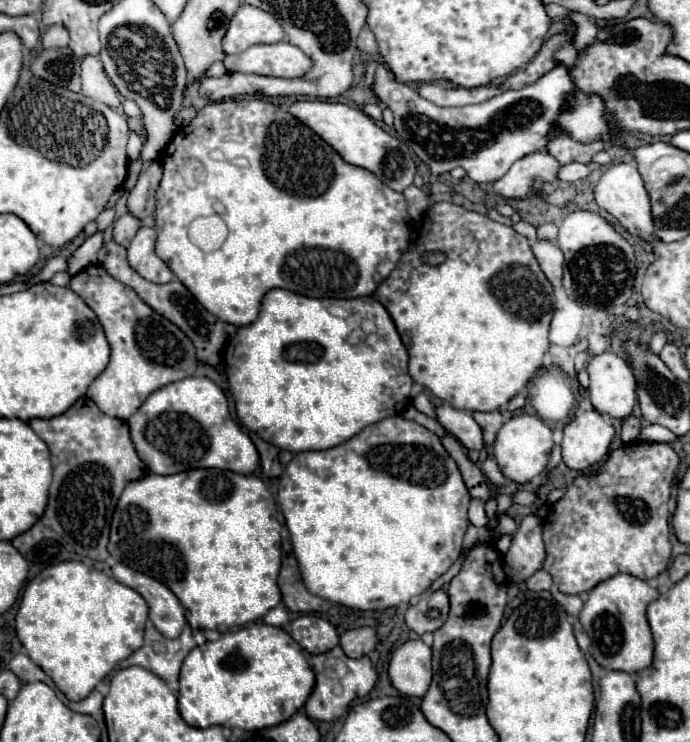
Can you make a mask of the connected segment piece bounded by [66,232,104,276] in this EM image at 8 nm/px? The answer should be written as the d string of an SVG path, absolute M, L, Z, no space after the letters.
M94 232L72 252L72 256L68 258L68 270L66 270L70 276L76 276L80 270L96 264L96 254L98 254L100 246L104 244L102 236L104 236L104 232Z

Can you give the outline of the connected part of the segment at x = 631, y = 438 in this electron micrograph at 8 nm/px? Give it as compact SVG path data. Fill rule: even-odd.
M628 416L622 420L622 428L620 428L620 440L624 444L632 444L638 440L640 436L640 430L642 430L642 424L636 416Z

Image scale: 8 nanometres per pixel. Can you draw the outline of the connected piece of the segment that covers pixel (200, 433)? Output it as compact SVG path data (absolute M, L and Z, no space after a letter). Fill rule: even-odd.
M190 376L152 392L146 398L144 406L140 406L136 414L132 414L132 418L128 420L128 426L130 426L130 436L140 460L146 464L148 472L154 472L154 474L176 474L176 472L194 470L194 468L220 468L220 470L232 470L238 474L252 474L260 460L258 450L252 444L250 436L242 432L242 428L230 416L228 398L224 396L222 388L216 386L206 376Z

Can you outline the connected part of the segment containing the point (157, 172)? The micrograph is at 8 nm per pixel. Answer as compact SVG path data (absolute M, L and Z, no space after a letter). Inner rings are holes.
M152 162L142 176L138 178L136 186L128 194L128 212L140 220L150 216L154 212L154 192L158 188L162 176L162 166L158 162Z

